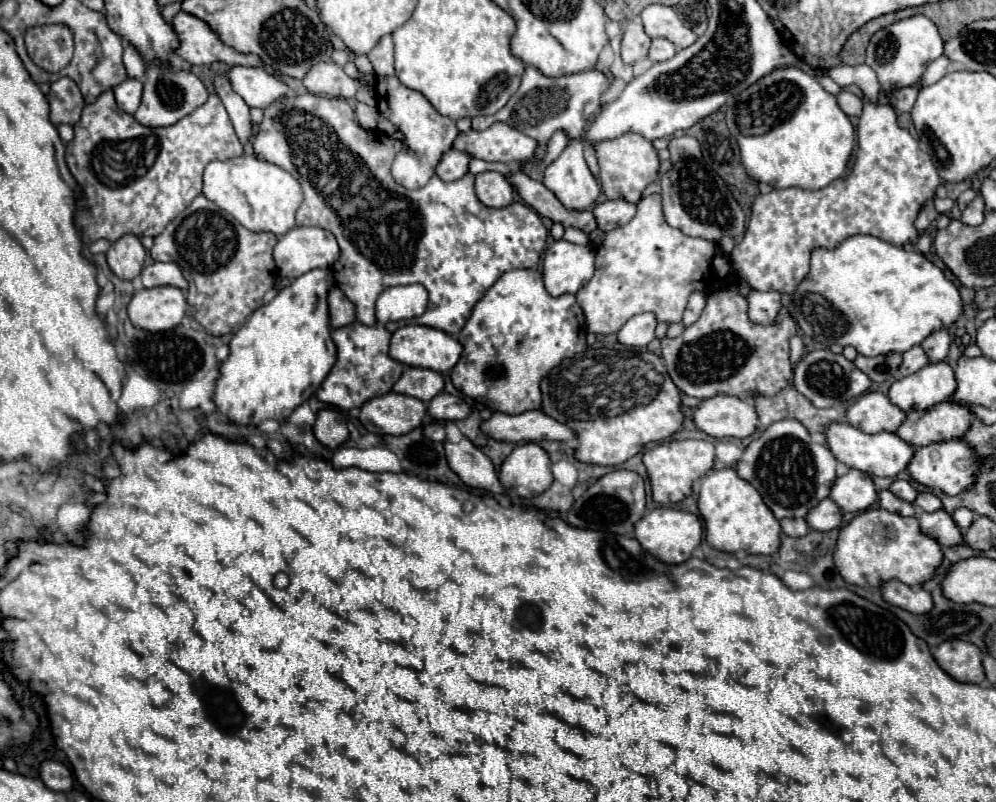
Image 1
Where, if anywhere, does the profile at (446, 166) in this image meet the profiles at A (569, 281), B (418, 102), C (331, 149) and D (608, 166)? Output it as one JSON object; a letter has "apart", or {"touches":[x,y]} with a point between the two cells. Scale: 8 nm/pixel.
{"A":"apart","B":{"touches":[441,159]},"C":{"touches":[449,181]},"D":"apart"}

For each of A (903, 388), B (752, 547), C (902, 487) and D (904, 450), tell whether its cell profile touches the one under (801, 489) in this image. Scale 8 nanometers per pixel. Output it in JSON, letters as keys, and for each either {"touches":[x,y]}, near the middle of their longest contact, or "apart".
{"A":"apart","B":{"touches":[757,492]},"C":"apart","D":{"touches":[830,451]}}

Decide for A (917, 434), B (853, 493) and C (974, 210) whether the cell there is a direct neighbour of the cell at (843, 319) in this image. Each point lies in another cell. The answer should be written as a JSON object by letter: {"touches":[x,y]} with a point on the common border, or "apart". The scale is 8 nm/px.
{"A":"apart","B":"apart","C":"apart"}

